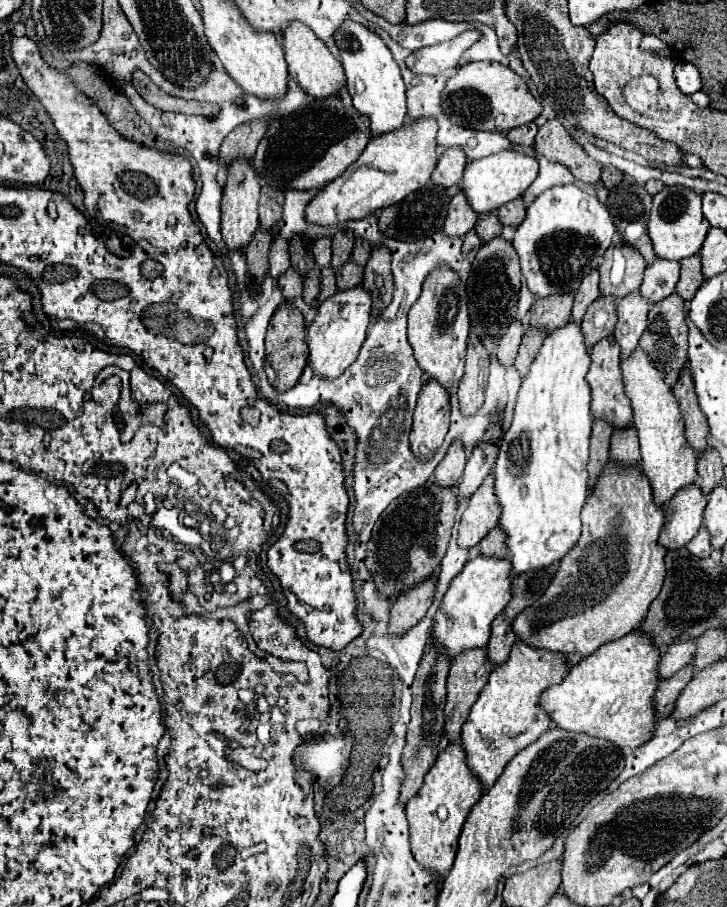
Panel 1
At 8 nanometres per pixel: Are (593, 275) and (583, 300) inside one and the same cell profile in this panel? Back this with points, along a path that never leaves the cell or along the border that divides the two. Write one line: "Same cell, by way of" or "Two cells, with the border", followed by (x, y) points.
Same cell, by way of (593, 288)

